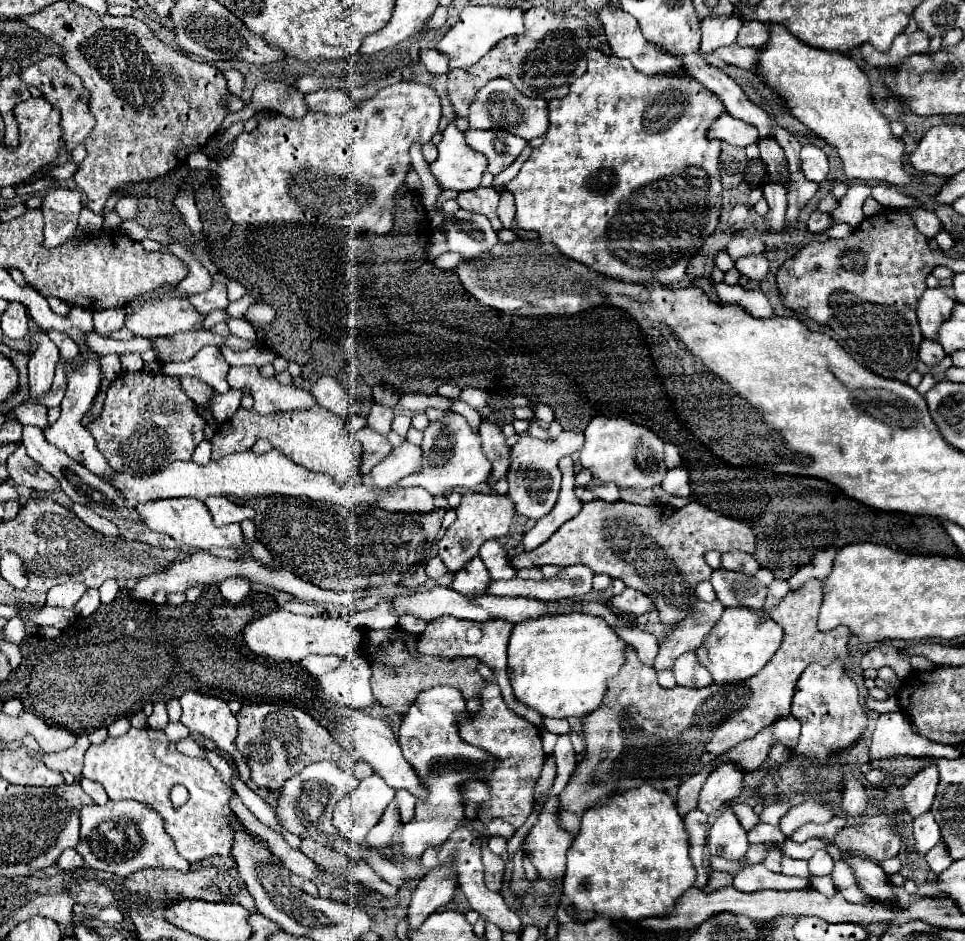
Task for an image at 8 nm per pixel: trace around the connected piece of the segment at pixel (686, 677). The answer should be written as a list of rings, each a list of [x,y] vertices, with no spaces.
[[[683,653],[675,661],[673,675],[677,685],[685,685],[685,687],[707,687],[713,683],[709,671],[697,661],[695,653]]]

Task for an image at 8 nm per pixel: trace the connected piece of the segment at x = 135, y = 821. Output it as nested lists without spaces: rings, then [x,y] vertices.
[[[133,799],[83,807],[81,843],[77,851],[87,863],[87,867],[97,871],[109,871],[121,877],[141,871],[145,867],[179,871],[189,869],[189,863],[175,851],[175,843],[171,843],[171,835],[167,835],[163,819],[159,819],[159,815],[151,811],[151,807],[143,807],[143,803],[135,803]]]

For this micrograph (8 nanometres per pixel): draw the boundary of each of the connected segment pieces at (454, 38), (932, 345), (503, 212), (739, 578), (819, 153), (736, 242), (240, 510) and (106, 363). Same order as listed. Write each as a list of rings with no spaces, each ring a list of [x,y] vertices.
[[[469,5],[461,11],[455,27],[451,27],[445,37],[437,43],[437,49],[449,55],[451,69],[467,69],[475,65],[491,47],[495,47],[505,37],[523,35],[523,9],[521,7],[495,7],[495,5]]]
[[[923,339],[921,347],[919,347],[919,361],[921,361],[921,363],[925,363],[925,365],[935,365],[935,363],[939,363],[943,357],[945,357],[945,351],[943,351],[943,347],[939,347],[939,343],[929,341],[929,339]]]
[[[503,191],[501,199],[499,199],[497,213],[499,213],[499,219],[501,219],[503,227],[507,227],[507,229],[515,227],[515,201],[513,201],[511,191]]]
[[[717,569],[711,575],[711,585],[717,593],[717,599],[725,607],[761,609],[765,603],[767,587],[761,585],[755,577],[747,577],[743,573]]]
[[[803,145],[801,149],[801,169],[803,169],[803,175],[809,179],[809,181],[815,181],[815,183],[821,183],[829,171],[829,163],[827,163],[827,157],[823,153],[823,149],[819,149],[817,145]]]
[[[733,235],[731,241],[729,241],[729,245],[727,245],[727,253],[731,255],[733,261],[737,261],[741,257],[747,257],[747,255],[763,253],[763,251],[765,251],[765,245],[763,243],[751,241],[745,235]]]
[[[207,497],[205,505],[209,507],[213,523],[217,527],[229,525],[229,523],[241,523],[243,519],[255,517],[255,511],[251,507],[241,507],[241,505],[235,505],[233,501],[221,499],[221,497]]]
[[[105,355],[101,357],[101,371],[103,371],[103,377],[111,377],[111,375],[119,375],[121,373],[121,363],[119,363],[119,355]]]

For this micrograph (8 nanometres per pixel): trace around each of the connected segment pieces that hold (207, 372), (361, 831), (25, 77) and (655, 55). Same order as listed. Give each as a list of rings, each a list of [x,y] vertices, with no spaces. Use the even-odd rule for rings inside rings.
[[[203,347],[193,359],[177,363],[179,377],[197,377],[199,381],[213,387],[217,393],[227,393],[227,371],[229,363],[223,359],[217,347]]]
[[[371,775],[337,803],[333,811],[333,825],[345,839],[363,843],[365,835],[379,821],[391,799],[393,789],[387,787],[379,775]]]
[[[49,55],[47,59],[41,59],[25,69],[21,69],[19,79],[25,85],[37,87],[43,97],[53,103],[55,107],[59,107],[61,111],[61,129],[63,129],[63,141],[67,143],[67,149],[73,149],[75,145],[79,145],[81,141],[87,139],[87,135],[91,133],[91,129],[95,127],[95,117],[91,117],[91,109],[89,103],[81,99],[81,93],[85,91],[83,81],[79,81],[79,75],[75,75],[75,71],[71,71],[71,67],[67,67],[65,59],[59,55]]]
[[[611,3],[605,5],[599,11],[599,21],[605,27],[605,35],[607,35],[607,41],[613,49],[613,53],[617,57],[629,59],[633,63],[633,67],[639,69],[641,73],[647,73],[647,75],[653,75],[653,73],[681,73],[679,59],[675,59],[675,55],[667,55],[667,53],[659,51],[657,47],[653,47],[653,43],[647,43],[647,39],[641,33],[641,27],[639,27],[637,19],[627,15],[619,5],[611,5]]]

